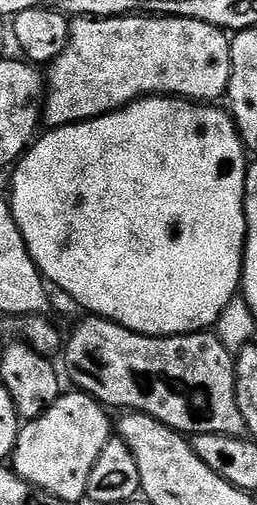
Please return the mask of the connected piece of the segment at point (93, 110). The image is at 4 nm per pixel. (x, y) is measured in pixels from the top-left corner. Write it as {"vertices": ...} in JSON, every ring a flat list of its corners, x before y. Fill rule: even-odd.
{"vertices":[[75,17,69,24,64,51,49,63,51,72,45,75,45,102,41,119,48,128,84,123,86,119,108,115,128,103,152,95,205,104,226,96,231,76,231,39,221,27,178,17]]}

